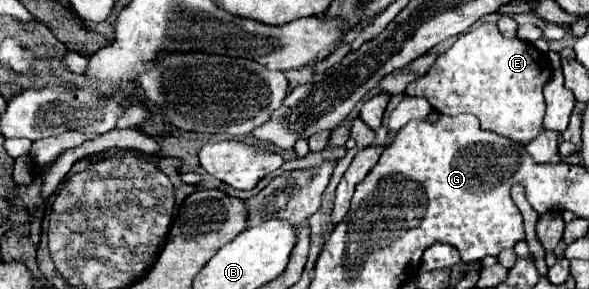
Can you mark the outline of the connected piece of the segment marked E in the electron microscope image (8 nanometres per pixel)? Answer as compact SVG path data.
M478 24L458 36L454 46L438 56L426 76L406 88L406 96L422 96L438 114L474 114L482 130L500 134L520 144L528 144L542 128L544 96L542 88L552 78L548 56L520 38L504 38L496 24Z

